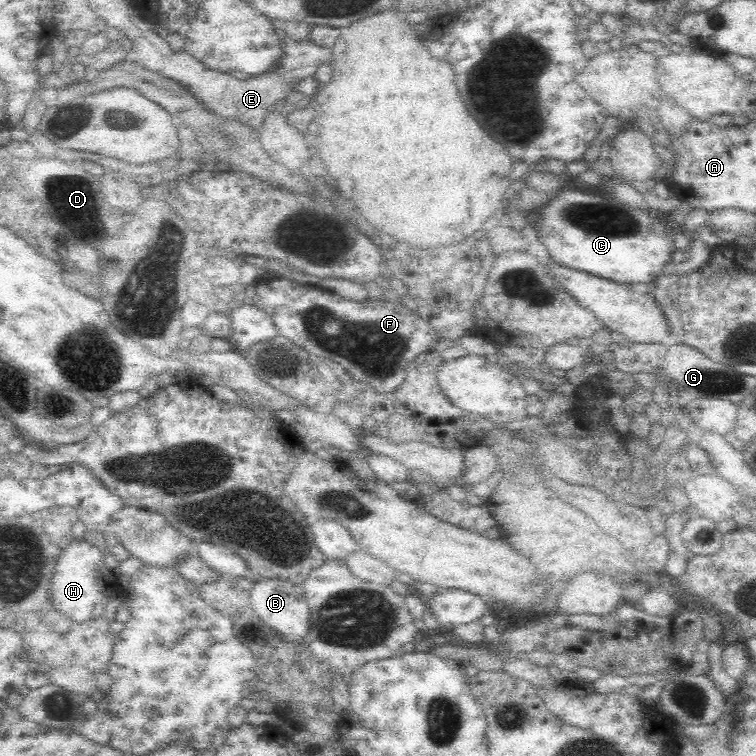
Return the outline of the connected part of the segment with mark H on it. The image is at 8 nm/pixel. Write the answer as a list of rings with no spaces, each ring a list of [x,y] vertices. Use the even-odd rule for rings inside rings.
[[[84,538],[74,540],[68,546],[68,552],[64,552],[64,556],[58,556],[56,568],[52,572],[52,586],[50,586],[52,602],[58,612],[68,614],[78,622],[84,622],[88,618],[96,618],[102,614],[108,600],[104,596],[106,584],[102,578],[96,576],[96,570],[94,570],[96,564],[102,564],[102,562],[104,562],[104,556],[100,556],[98,548],[88,544]]]

